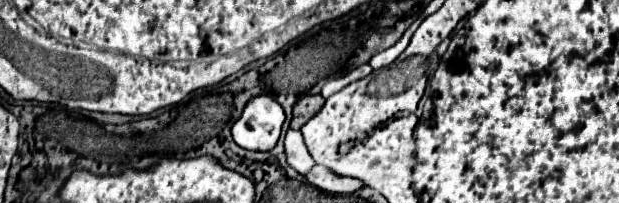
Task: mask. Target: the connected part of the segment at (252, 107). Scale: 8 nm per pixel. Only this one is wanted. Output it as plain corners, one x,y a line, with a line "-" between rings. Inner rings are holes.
255,97
247,103
243,115
231,133
239,147
249,151
271,151
281,135
285,113
271,97

